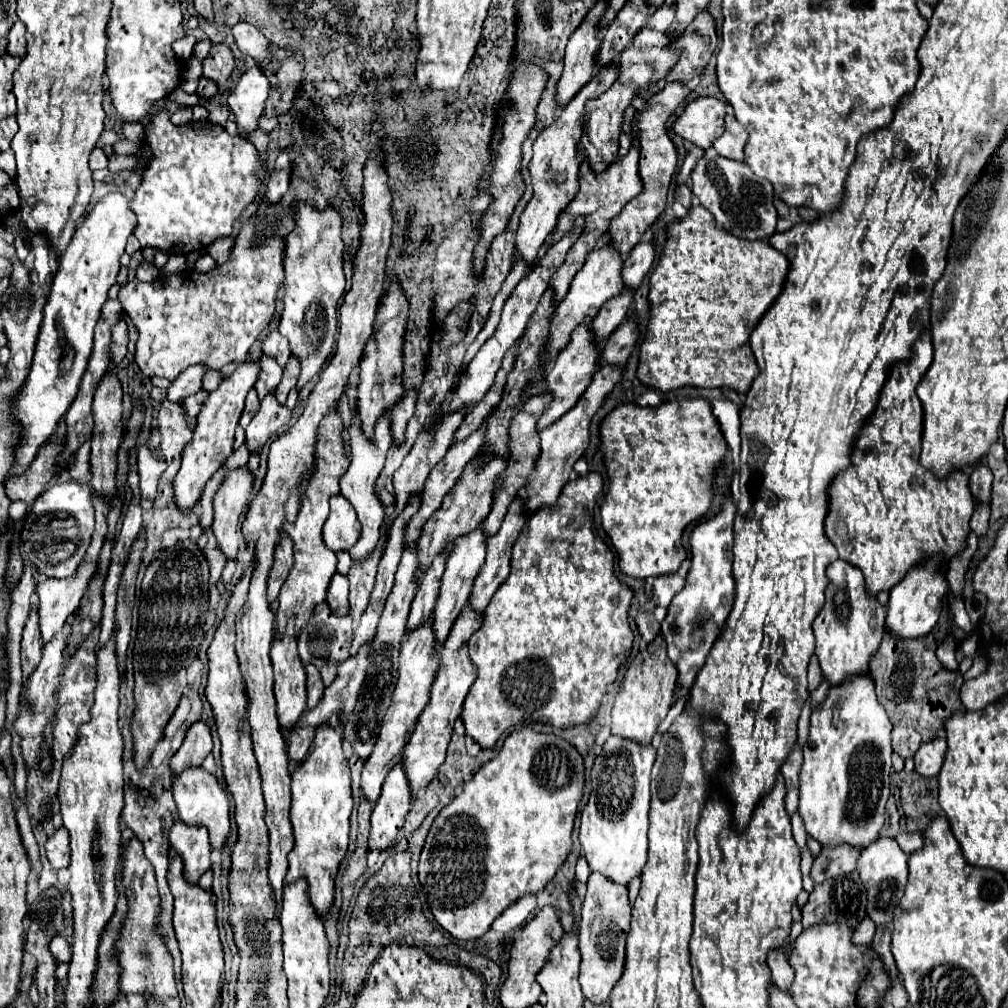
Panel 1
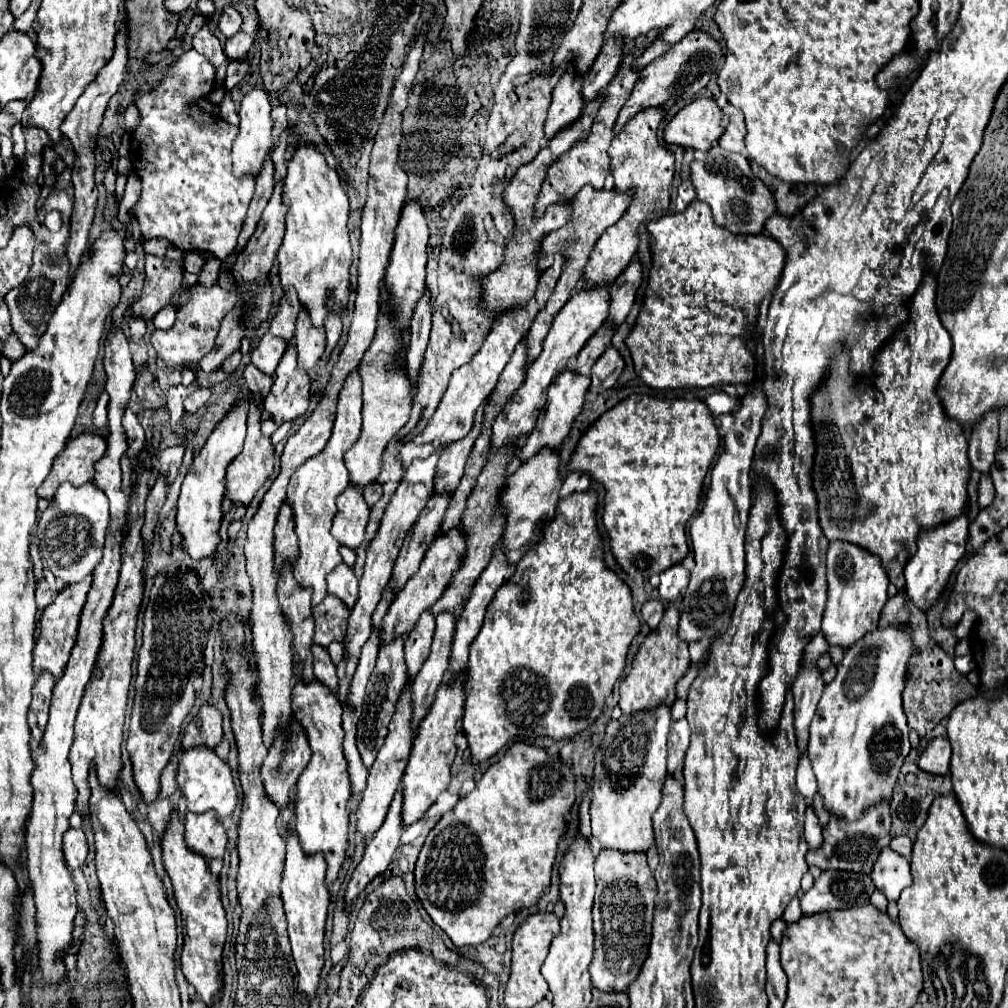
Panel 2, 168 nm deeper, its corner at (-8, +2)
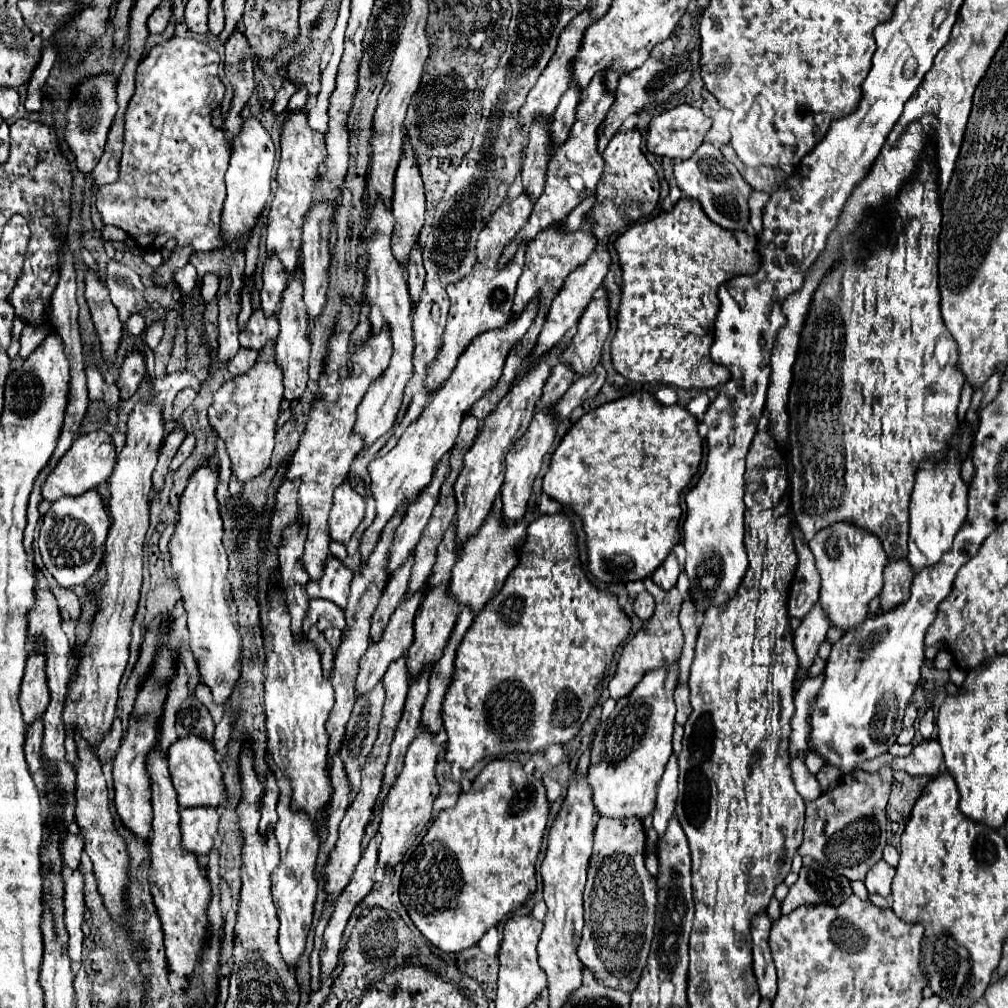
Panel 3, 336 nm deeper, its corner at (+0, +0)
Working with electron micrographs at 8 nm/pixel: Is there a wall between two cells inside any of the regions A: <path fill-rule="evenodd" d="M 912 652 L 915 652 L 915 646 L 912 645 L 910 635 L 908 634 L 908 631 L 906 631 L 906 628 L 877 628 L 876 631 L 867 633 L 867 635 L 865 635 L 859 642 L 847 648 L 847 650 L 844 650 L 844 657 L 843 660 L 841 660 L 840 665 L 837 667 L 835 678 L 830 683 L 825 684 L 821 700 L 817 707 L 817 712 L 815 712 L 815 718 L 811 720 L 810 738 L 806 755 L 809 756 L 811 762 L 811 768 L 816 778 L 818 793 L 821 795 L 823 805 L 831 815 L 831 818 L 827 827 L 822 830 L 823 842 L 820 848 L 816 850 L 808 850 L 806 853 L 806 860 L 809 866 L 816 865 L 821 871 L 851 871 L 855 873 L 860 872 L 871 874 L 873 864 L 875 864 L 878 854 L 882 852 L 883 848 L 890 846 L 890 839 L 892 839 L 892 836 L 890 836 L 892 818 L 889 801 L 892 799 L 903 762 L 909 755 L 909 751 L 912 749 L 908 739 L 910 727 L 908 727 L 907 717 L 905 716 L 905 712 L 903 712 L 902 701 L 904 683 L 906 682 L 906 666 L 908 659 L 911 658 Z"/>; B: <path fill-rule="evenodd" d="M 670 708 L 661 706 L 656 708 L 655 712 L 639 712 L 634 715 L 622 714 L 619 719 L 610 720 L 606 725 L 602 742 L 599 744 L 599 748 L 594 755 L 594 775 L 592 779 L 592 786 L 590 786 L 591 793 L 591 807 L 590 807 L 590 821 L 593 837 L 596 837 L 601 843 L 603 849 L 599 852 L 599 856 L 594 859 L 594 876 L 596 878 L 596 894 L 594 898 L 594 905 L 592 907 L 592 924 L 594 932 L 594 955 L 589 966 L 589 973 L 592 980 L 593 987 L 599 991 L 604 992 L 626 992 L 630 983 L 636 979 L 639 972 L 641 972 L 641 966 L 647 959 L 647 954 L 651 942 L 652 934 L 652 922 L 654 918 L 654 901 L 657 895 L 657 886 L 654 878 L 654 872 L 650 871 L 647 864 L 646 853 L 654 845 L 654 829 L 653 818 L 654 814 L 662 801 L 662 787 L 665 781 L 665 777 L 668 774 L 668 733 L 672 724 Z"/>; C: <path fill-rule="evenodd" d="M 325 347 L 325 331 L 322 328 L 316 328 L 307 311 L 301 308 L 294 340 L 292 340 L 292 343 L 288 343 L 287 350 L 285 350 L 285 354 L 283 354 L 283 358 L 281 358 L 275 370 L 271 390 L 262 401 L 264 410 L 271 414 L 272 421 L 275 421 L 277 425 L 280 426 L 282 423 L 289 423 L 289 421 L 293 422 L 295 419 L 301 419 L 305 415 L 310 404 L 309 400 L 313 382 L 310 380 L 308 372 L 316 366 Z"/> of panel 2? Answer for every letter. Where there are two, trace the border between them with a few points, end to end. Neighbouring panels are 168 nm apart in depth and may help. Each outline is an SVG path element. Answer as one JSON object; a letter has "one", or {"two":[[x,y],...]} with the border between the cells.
{"A":{"two":[[888,801],[881,801],[871,806],[858,818],[851,821],[831,816]]},"B":{"two":[[603,848],[609,847],[623,853],[636,851],[643,851],[645,853]]},"C":{"two":[[294,339],[297,366],[307,372]]}}

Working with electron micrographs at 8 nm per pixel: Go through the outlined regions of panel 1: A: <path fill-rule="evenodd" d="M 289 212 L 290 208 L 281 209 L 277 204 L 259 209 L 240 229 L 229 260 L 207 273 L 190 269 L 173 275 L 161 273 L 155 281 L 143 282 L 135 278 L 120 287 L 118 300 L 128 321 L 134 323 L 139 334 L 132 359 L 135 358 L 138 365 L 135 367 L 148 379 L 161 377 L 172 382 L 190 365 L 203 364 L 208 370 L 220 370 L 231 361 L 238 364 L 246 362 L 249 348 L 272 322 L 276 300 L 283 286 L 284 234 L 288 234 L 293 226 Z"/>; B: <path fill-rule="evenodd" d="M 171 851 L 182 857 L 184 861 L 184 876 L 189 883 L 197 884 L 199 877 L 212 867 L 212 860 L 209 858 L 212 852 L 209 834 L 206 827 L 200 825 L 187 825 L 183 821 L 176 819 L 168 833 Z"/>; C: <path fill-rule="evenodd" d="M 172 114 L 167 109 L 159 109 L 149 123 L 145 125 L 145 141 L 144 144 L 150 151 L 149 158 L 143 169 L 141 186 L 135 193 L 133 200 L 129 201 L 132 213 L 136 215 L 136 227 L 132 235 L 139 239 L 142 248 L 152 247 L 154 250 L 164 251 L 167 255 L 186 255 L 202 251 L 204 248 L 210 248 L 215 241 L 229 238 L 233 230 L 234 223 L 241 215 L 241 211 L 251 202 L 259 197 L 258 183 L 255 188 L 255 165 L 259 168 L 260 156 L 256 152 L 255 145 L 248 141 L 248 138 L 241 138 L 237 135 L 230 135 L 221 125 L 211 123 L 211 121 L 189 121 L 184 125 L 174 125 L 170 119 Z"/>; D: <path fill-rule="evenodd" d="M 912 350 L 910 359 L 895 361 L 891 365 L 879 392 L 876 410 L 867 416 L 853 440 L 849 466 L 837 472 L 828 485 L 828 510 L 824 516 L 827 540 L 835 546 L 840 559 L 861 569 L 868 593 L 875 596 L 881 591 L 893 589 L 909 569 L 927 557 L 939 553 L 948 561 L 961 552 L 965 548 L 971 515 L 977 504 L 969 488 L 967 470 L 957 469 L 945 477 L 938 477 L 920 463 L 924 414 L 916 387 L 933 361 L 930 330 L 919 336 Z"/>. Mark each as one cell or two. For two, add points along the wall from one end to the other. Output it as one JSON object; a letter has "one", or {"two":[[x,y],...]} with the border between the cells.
{"A":"one","B":"one","C":"one","D":"one"}

